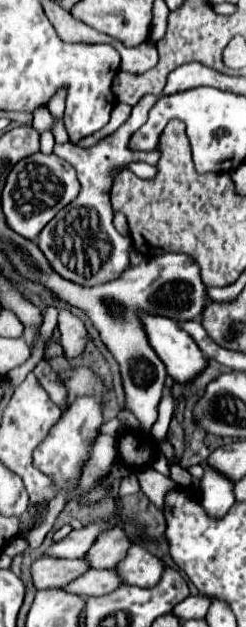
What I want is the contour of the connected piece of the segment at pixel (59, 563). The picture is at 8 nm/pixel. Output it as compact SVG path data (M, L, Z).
M43 556L37 562L33 562L31 576L33 576L35 588L45 590L53 586L67 586L69 582L73 582L87 570L91 570L91 566L87 566L85 558L69 560L69 558L45 558Z

